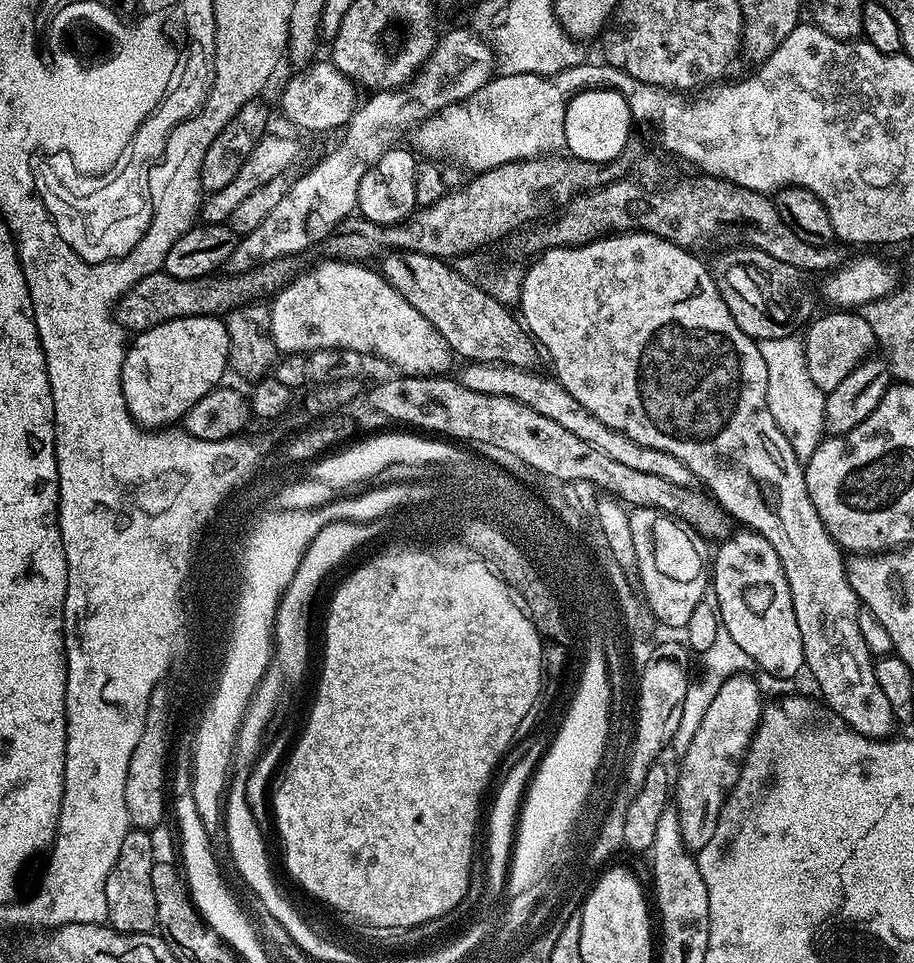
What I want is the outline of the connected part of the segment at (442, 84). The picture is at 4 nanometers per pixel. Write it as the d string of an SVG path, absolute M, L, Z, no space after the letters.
M471 27L452 28L441 35L432 48L431 54L424 59L415 77L414 95L416 102L422 102L422 112L437 112L454 100L464 100L468 93L492 79L494 75L494 57L492 49L480 39Z

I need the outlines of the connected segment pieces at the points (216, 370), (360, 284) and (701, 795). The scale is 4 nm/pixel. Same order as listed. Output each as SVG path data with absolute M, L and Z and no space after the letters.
M187 316L170 322L162 322L150 330L139 333L136 340L127 345L122 366L122 390L126 406L133 420L145 430L164 430L184 416L196 402L221 383L224 371L229 371L228 325L215 316Z
M329 260L312 268L309 272L295 275L291 282L285 284L282 291L276 293L271 301L272 337L276 339L277 353L317 352L323 348L345 348L377 356L396 367L397 373L406 376L442 376L451 373L454 353L452 347L438 334L438 330L390 282L384 279L372 266L347 260Z
M741 674L731 676L722 684L707 707L690 746L684 756L679 757L680 769L674 772L674 811L680 823L682 842L693 854L705 851L711 845L708 843L717 839L716 827L724 801L729 799L730 790L740 780L748 745L752 743L752 735L760 724L762 699L760 688L752 678Z

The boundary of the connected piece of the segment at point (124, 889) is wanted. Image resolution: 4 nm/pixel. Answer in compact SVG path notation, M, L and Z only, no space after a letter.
M130 829L106 880L107 923L119 934L146 934L156 928L157 907L150 874L156 863L153 836L145 829Z

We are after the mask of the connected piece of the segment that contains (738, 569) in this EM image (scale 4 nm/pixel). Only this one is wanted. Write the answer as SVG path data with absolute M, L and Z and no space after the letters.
M736 530L727 540L719 545L716 561L710 564L710 588L716 591L716 608L720 611L720 620L724 623L723 631L746 654L750 654L753 665L757 669L769 672L772 676L796 676L805 667L802 650L802 634L798 630L798 618L794 618L794 602L790 594L790 586L786 582L786 574L782 570L782 562L778 562L778 554L774 554L774 546L766 542L759 534L751 530Z

